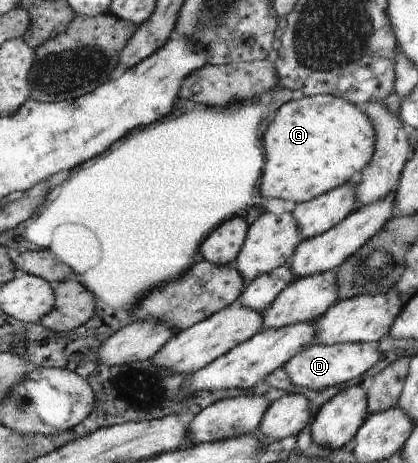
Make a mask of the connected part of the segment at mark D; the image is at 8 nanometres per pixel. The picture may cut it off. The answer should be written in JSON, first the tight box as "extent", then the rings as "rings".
{"extent":[283,343,380,391],"rings":[[[379,343],[314,344],[290,358],[283,368],[292,385],[296,385],[297,388],[300,386],[307,390],[322,391],[362,376],[375,366],[380,358]]]}

